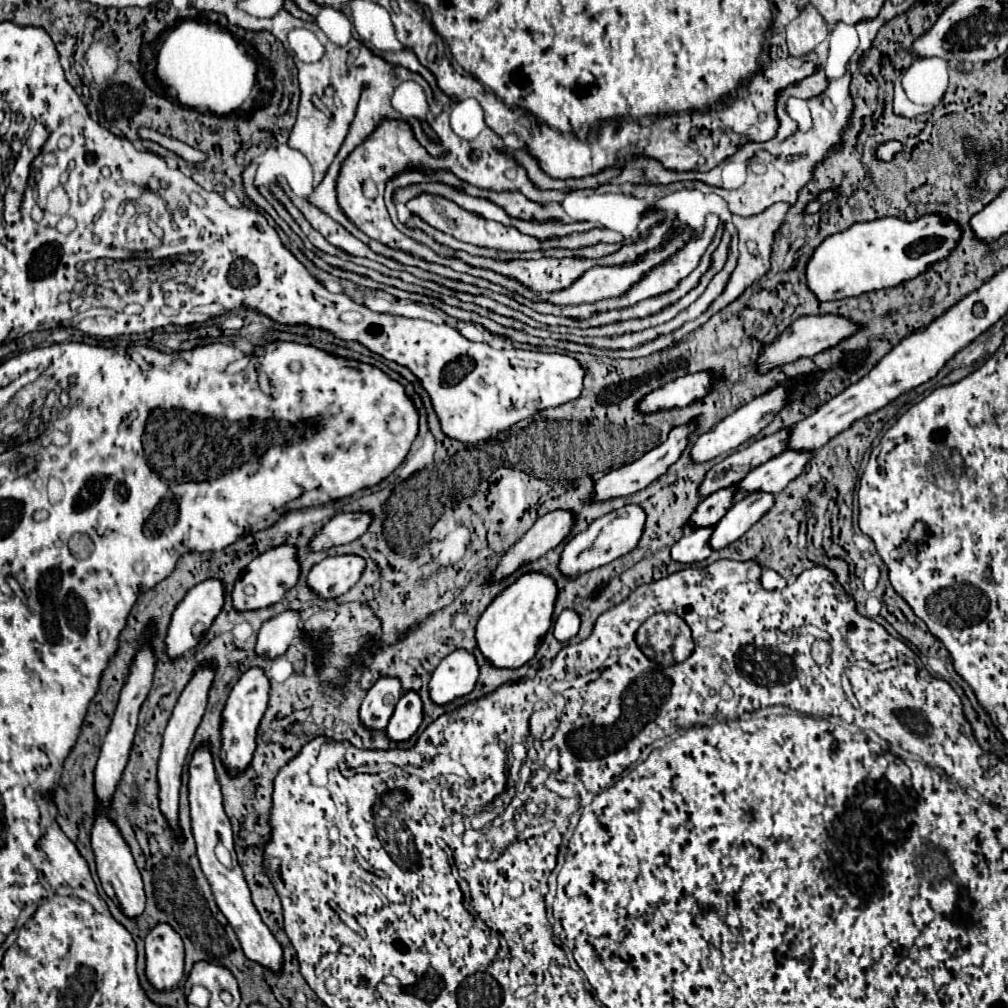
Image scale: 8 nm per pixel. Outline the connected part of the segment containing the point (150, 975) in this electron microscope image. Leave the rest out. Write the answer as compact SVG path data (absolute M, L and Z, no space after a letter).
M165 923L153 927L145 939L147 979L157 991L175 991L183 977L183 941Z

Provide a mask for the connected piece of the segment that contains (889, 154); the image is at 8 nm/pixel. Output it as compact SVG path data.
M887 141L887 143L879 145L879 149L875 151L875 157L879 161L891 161L901 149L903 149L903 145L899 141Z

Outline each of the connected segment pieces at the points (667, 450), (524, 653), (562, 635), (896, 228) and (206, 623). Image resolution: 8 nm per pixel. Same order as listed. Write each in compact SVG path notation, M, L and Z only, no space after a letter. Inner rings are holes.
M685 423L685 425L677 425L669 431L669 437L667 441L663 441L661 445L657 445L655 449L647 451L641 459L629 463L629 465L623 465L621 469L615 469L611 473L607 473L605 477L601 477L597 483L595 483L595 499L597 501L607 501L607 499L613 499L613 497L627 497L627 495L633 495L641 489L645 489L649 483L653 483L655 479L659 479L679 457L681 453L685 451L687 443L689 443L689 435L695 431L695 423Z
M529 571L523 573L505 587L483 611L479 623L477 623L477 643L481 653L495 665L503 669L517 669L529 659L533 659L535 651L539 649L545 633L551 627L551 617L553 617L553 607L557 601L557 585L555 579Z
M565 609L565 611L559 615L557 623L555 623L555 639L561 641L561 643L563 643L563 641L569 641L571 637L577 635L579 623L581 623L579 615L577 615L575 611Z
M931 213L915 221L899 217L883 217L857 223L841 233L829 235L807 263L807 287L819 301L839 301L857 297L875 289L895 287L917 277L929 265L943 261L957 245L961 229L953 221Z
M205 579L199 585L195 585L185 595L185 599L177 605L177 609L173 613L173 619L171 619L171 625L169 625L169 631L167 631L167 641L165 641L169 657L179 657L185 651L193 649L199 643L203 631L207 631L211 627L213 619L223 609L223 603L225 603L225 587L221 585L221 581L217 581L217 579ZM199 625L201 625L201 633L195 631L195 629L199 629Z

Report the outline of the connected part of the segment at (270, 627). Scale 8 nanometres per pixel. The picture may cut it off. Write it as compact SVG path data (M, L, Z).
M291 609L265 621L257 639L257 655L271 659L283 655L293 643L293 639L299 635L299 621L301 615Z

